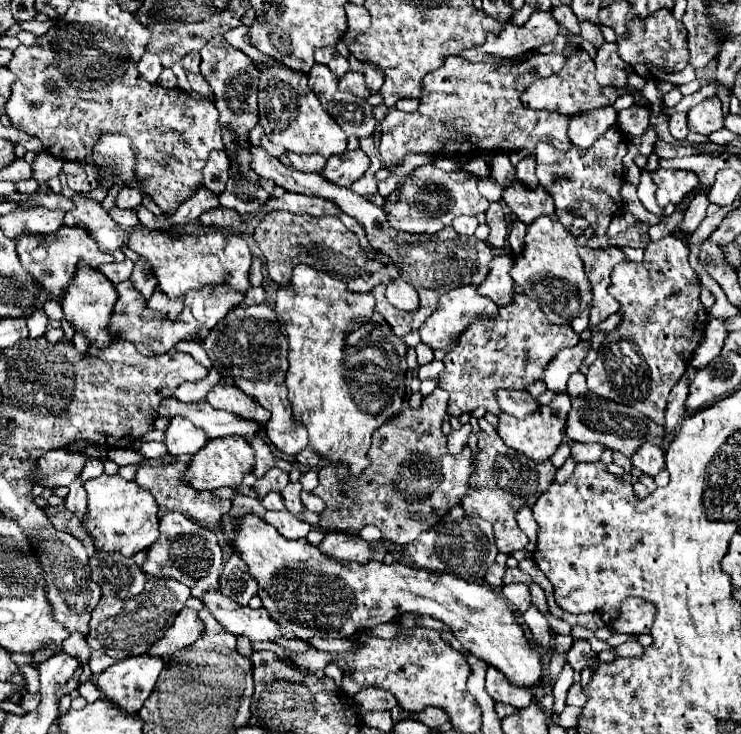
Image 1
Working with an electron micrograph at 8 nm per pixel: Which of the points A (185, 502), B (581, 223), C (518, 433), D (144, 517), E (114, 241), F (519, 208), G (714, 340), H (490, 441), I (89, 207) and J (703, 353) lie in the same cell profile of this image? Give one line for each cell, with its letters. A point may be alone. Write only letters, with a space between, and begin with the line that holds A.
A
B
C
D
E I
F
G J
H

